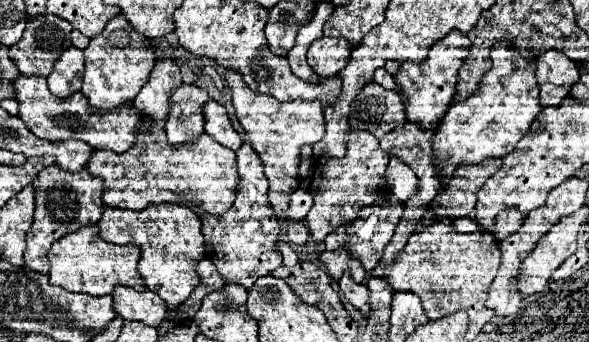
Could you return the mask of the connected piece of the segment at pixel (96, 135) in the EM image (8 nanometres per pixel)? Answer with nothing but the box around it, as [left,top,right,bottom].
[16,75,152,153]

